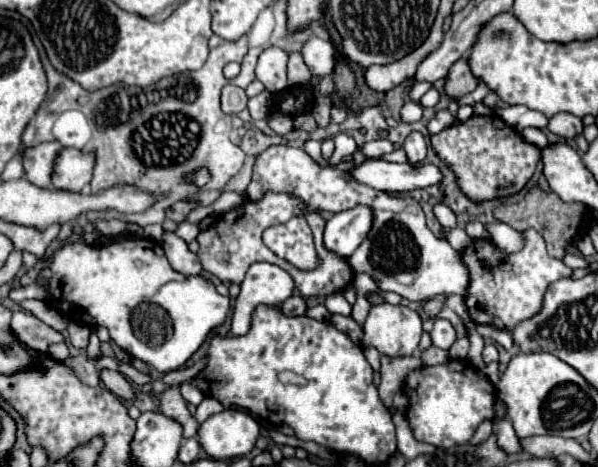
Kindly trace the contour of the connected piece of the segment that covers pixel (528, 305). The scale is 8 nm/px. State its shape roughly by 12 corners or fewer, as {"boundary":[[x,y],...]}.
{"boundary":[[530,229],[520,253],[490,241],[462,253],[476,323],[512,331],[572,275]]}

